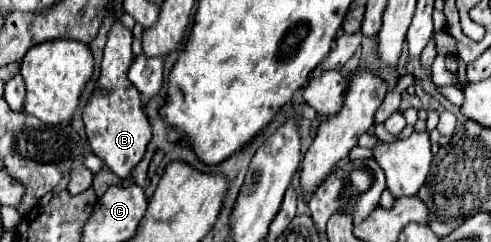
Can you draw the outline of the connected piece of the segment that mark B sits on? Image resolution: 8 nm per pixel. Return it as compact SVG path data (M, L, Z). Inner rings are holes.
M120 21L112 25L108 31L108 41L104 47L104 57L100 65L100 77L96 81L94 93L84 105L84 127L86 137L92 153L104 161L104 165L118 175L120 179L126 179L130 171L138 165L138 161L144 157L146 145L152 137L150 123L142 111L142 101L138 89L128 79L128 67L134 59L132 55L132 31L124 27Z

